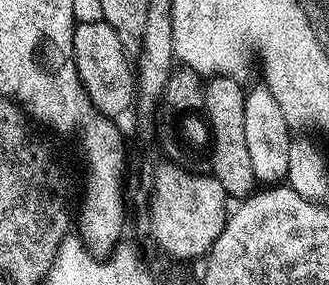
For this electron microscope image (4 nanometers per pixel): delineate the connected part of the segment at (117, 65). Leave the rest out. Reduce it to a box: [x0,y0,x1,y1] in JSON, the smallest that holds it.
[73,19,135,118]

